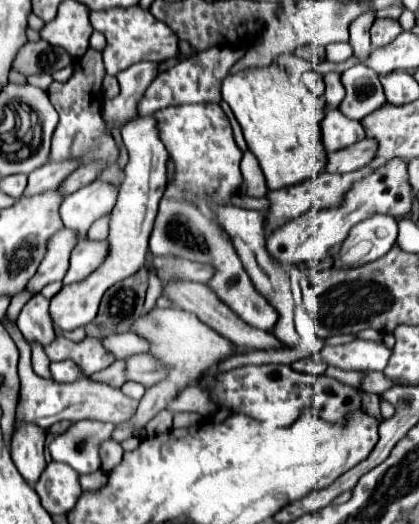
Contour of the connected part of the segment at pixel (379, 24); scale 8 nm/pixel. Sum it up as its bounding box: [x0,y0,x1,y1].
[371,17,403,47]

